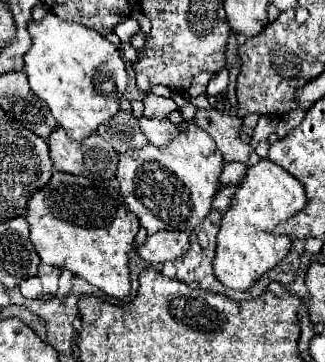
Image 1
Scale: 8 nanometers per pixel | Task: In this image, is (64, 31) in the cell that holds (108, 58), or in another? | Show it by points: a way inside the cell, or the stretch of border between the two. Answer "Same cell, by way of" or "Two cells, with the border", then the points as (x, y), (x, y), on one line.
Same cell, by way of (82, 46)

